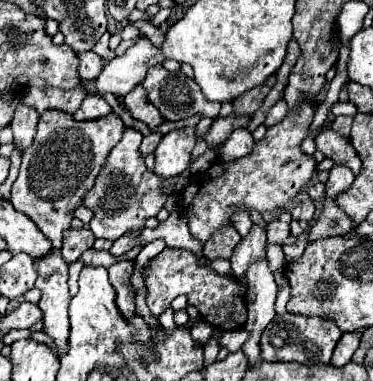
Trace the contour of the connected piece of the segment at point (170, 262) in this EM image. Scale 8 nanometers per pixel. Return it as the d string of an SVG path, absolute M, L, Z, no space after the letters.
M164 249L152 263L146 273L146 285L148 285L148 307L152 315L160 315L172 299L176 299L180 293L186 293L188 303L196 305L202 319L222 331L240 329L246 323L246 289L232 277L222 277L210 267L198 265L198 257L192 251L184 249Z

